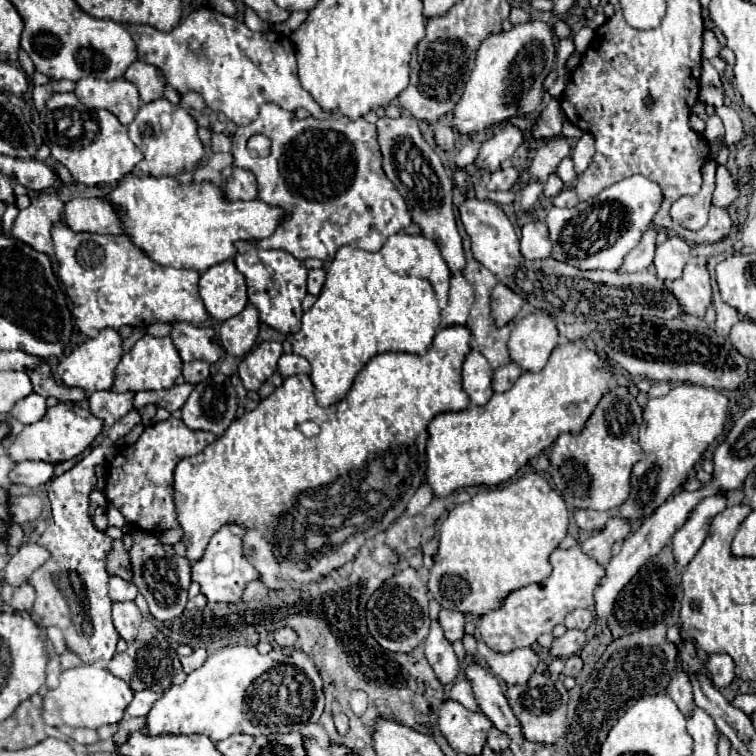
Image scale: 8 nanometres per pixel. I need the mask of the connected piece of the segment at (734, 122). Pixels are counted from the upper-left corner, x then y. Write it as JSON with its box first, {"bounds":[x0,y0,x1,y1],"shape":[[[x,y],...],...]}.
{"bounds":[716,106,746,164],"shape":[[[720,106],[716,108],[716,114],[722,118],[724,122],[724,128],[726,128],[726,142],[722,144],[722,148],[718,150],[718,156],[716,156],[716,164],[726,164],[728,156],[730,156],[730,150],[746,138],[746,132],[744,132],[744,126],[742,126],[742,120],[738,116],[738,112],[730,106]]]}

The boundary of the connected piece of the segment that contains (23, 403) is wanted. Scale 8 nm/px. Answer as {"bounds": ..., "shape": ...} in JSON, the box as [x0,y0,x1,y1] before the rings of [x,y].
{"bounds":[10,392,48,424],"shape":[[[32,392],[28,398],[22,398],[20,402],[16,402],[16,406],[10,410],[10,414],[22,424],[34,424],[46,414],[46,408],[48,408],[46,398]]]}

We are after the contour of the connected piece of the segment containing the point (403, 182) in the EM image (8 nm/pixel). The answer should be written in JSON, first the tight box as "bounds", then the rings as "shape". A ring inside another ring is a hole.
{"bounds":[376,116,466,274],"shape":[[[384,116],[378,120],[376,126],[378,126],[378,142],[384,156],[384,172],[406,200],[412,222],[422,228],[422,234],[426,238],[432,238],[436,242],[450,272],[452,274],[462,272],[466,266],[466,258],[454,216],[454,204],[452,204],[454,180],[450,176],[450,170],[446,170],[440,156],[422,138],[416,118],[400,116],[394,120]]]}

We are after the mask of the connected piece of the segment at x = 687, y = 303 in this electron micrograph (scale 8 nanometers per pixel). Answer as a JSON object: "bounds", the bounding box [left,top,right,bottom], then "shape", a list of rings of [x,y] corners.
{"bounds":[670,264,712,318],"shape":[[[688,264],[680,280],[674,280],[670,286],[672,294],[680,302],[686,316],[704,318],[706,308],[712,302],[712,288],[710,288],[710,274],[706,266]]]}

